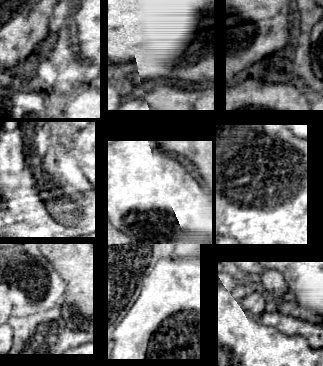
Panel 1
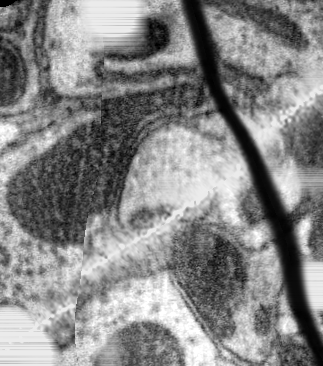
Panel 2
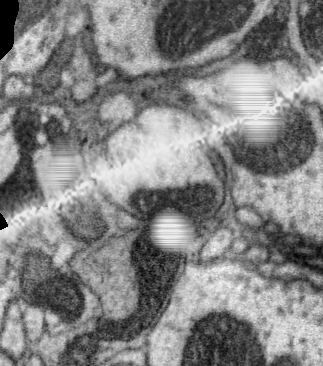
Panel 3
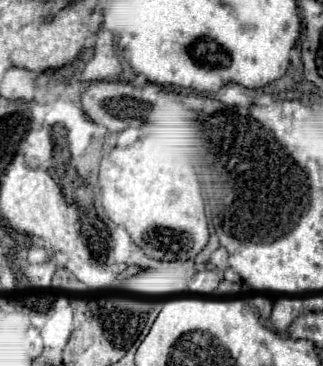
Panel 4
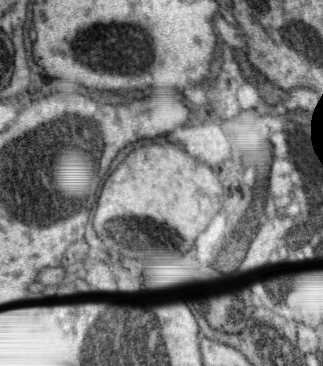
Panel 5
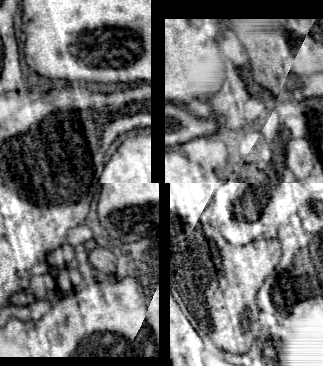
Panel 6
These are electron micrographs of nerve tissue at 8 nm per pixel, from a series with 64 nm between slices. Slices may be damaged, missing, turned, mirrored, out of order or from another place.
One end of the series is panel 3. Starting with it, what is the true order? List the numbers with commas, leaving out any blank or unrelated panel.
3, 1, 5, 6, 2, 4

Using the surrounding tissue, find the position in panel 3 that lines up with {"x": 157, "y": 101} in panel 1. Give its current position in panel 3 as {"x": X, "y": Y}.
{"x": 167, "y": 84}

